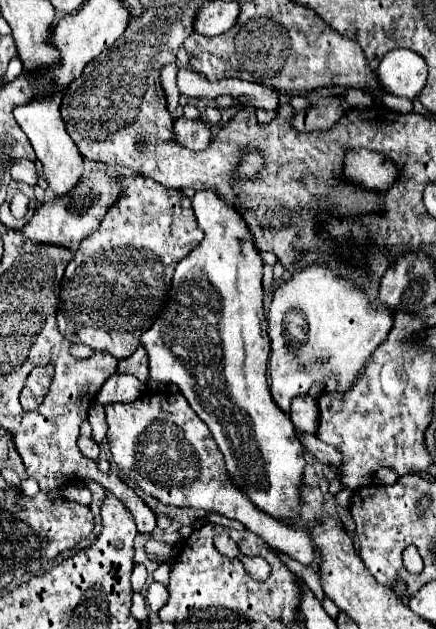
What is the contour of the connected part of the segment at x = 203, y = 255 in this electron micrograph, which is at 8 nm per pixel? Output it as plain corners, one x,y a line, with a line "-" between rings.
214,190
196,192
192,208
198,226
204,232
204,240
178,262
166,308
152,328
140,336
148,354
148,384
178,384
192,410
206,422
218,442
228,474
240,490
248,494
252,504
276,520
296,520
300,516
300,486
306,460
304,446
300,444
290,418
274,406
266,382
270,338
266,332
262,290
264,260
242,214
234,206
228,206

